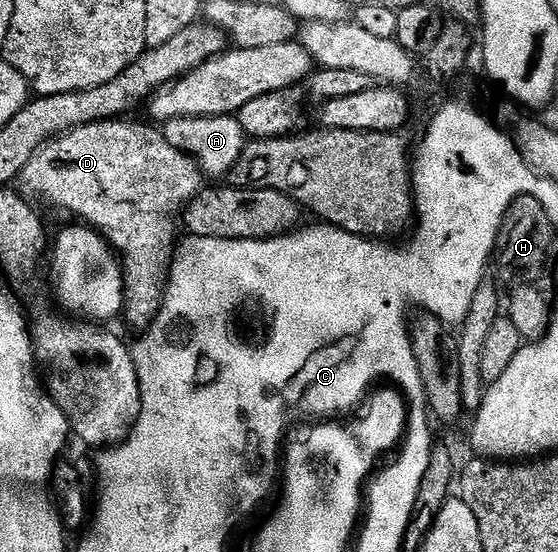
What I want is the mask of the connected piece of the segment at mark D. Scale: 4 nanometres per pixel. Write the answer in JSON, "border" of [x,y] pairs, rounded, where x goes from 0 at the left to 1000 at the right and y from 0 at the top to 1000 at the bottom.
{"border":[[[240,216],[158,223],[93,250],[61,275],[57,288],[50,288],[29,335],[48,361],[84,364],[104,379],[134,386],[140,391],[134,395],[177,417],[210,453],[226,504],[222,576],[242,596],[242,605],[253,607],[267,596],[290,554],[297,516],[305,511],[305,480],[315,457],[312,428],[319,415],[323,422],[321,393],[333,370],[362,348],[366,315],[346,284],[308,266],[308,259],[294,252],[289,232],[269,223],[246,226],[233,217]]]}

